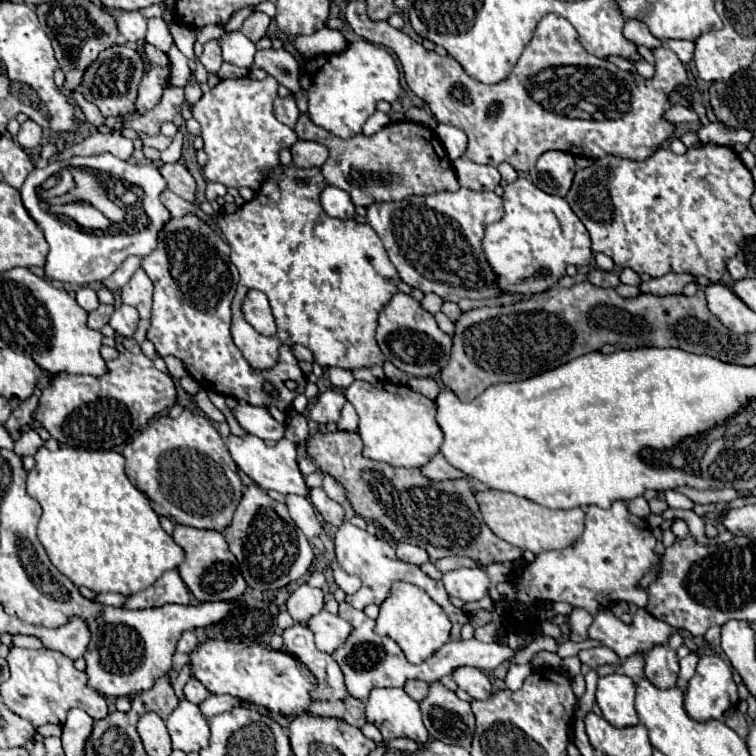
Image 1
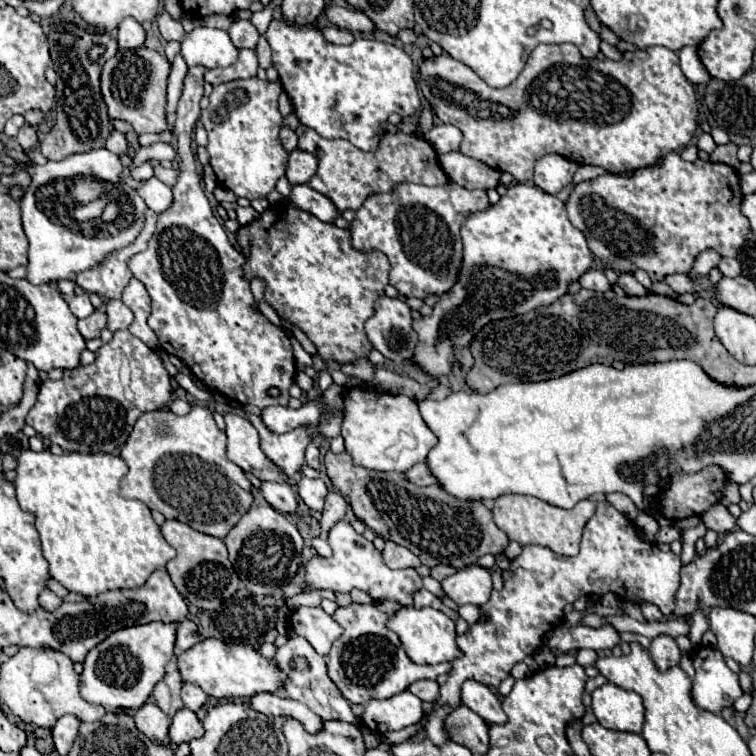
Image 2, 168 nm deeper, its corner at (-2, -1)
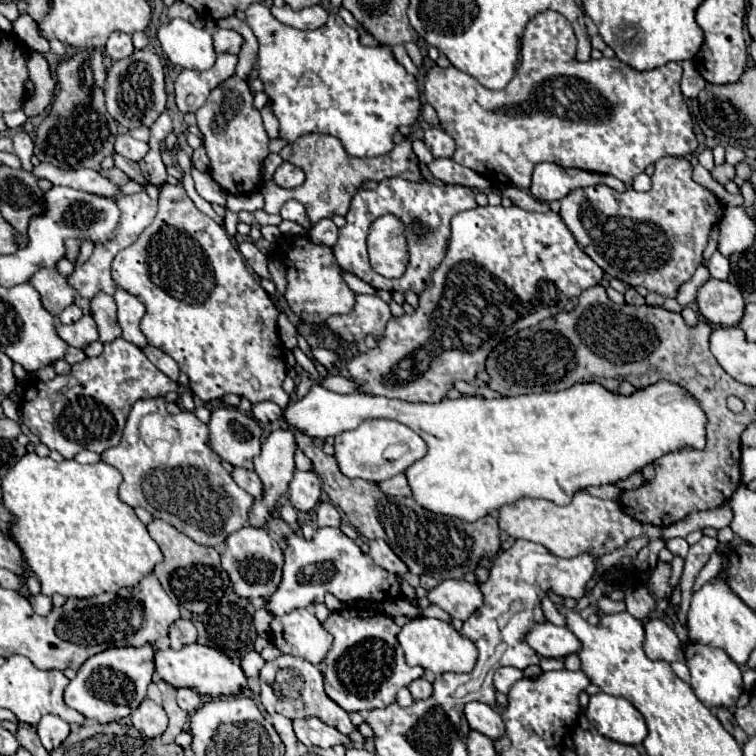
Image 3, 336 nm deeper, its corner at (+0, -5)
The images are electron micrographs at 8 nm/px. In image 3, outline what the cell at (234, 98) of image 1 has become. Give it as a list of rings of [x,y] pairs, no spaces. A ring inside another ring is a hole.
[[[236,74],[216,86],[206,104],[196,112],[198,128],[206,138],[206,152],[210,158],[210,176],[228,194],[248,194],[258,190],[262,162],[270,154],[268,136],[262,126],[260,112],[252,106],[252,94],[248,84]]]

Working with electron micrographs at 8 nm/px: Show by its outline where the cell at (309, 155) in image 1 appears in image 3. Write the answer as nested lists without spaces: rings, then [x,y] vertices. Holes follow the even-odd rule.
[[[284,162],[276,172],[274,172],[274,182],[280,188],[298,188],[304,182],[304,172],[296,168],[290,162]]]

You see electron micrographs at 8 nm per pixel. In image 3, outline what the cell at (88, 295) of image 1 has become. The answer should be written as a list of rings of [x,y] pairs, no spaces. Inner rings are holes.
[[[72,304],[72,306],[68,306],[58,318],[60,318],[62,324],[72,324],[72,322],[76,322],[76,320],[82,318],[82,310],[80,310],[76,304]]]

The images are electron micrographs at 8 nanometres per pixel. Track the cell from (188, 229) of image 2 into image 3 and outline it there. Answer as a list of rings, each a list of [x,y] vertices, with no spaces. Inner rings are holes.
[[[162,186],[160,188],[160,198],[158,198],[158,212],[154,222],[138,236],[138,240],[134,244],[130,244],[128,248],[124,248],[122,252],[118,252],[118,256],[112,262],[112,280],[116,282],[118,288],[134,294],[144,306],[146,306],[146,314],[140,320],[140,330],[144,332],[148,344],[164,350],[166,354],[170,354],[180,370],[190,378],[190,390],[200,398],[200,400],[220,400],[222,394],[238,394],[238,396],[246,396],[252,404],[262,402],[262,400],[270,400],[274,404],[278,404],[280,408],[286,408],[290,402],[290,396],[282,390],[282,382],[286,376],[286,364],[284,364],[284,346],[278,338],[278,310],[272,304],[270,296],[262,290],[262,286],[256,282],[256,276],[252,272],[252,268],[246,266],[246,262],[242,260],[242,254],[238,252],[238,248],[234,248],[232,240],[228,240],[228,234],[222,226],[218,226],[214,220],[210,220],[206,214],[202,214],[194,202],[188,198],[184,186]]]

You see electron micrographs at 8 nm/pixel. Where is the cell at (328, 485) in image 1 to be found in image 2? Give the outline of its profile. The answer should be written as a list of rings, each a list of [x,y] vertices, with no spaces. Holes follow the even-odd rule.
[[[330,492],[330,494],[326,496],[326,506],[324,506],[324,510],[322,510],[322,520],[320,520],[320,526],[322,526],[320,538],[322,538],[322,540],[326,540],[330,528],[332,528],[338,520],[344,518],[346,508],[348,508],[348,504],[346,504],[346,500],[344,500],[344,496],[342,496],[340,492]]]

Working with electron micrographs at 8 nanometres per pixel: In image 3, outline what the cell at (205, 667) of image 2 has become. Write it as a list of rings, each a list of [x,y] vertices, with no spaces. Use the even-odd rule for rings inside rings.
[[[188,644],[180,650],[156,650],[154,656],[154,666],[156,674],[168,682],[174,688],[192,688],[198,694],[208,694],[212,698],[216,696],[226,696],[226,694],[236,694],[246,686],[246,676],[238,664],[232,664],[232,660],[210,646],[200,646],[200,644]]]

